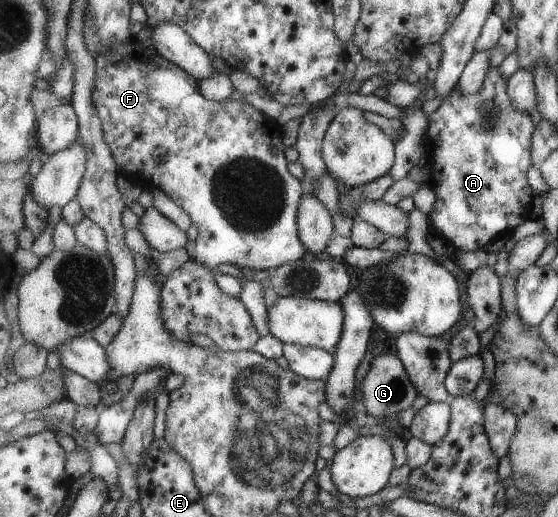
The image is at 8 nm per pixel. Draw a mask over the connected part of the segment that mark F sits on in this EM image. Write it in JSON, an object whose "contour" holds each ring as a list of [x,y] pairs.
{"contour":[[[131,37],[121,46],[116,46],[112,52],[99,54],[96,57],[96,82],[94,82],[94,106],[100,118],[103,120],[103,133],[112,149],[117,166],[121,174],[138,183],[142,189],[150,189],[151,185],[163,190],[180,208],[184,208],[193,223],[198,228],[195,238],[193,253],[190,259],[198,264],[204,264],[208,268],[216,268],[220,264],[233,264],[239,268],[250,268],[252,271],[275,270],[285,264],[297,264],[306,255],[306,246],[302,244],[299,234],[298,217],[302,198],[305,196],[302,180],[294,178],[288,170],[288,160],[284,156],[284,144],[280,144],[280,128],[264,112],[260,112],[247,102],[238,100],[224,100],[218,102],[208,100],[200,90],[199,81],[184,72],[180,66],[166,60],[153,46],[144,47]]]}

